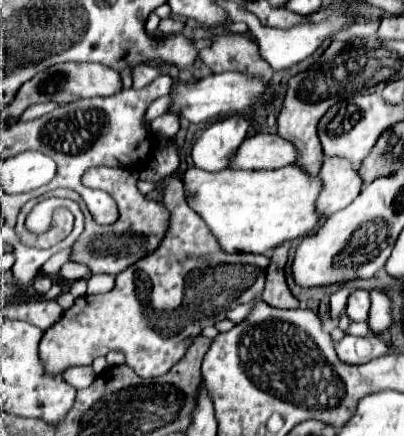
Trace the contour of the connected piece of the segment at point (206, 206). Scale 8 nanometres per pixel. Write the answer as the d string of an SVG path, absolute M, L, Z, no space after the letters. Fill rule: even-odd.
M288 165L282 169L270 169L270 171L202 171L198 167L192 167L186 171L186 183L184 183L184 193L186 193L186 203L190 205L192 211L196 211L208 225L210 233L214 233L218 245L226 253L266 253L268 249L292 241L300 235L312 233L320 221L314 201L322 189L322 181L318 177L310 177L302 173L296 165Z

